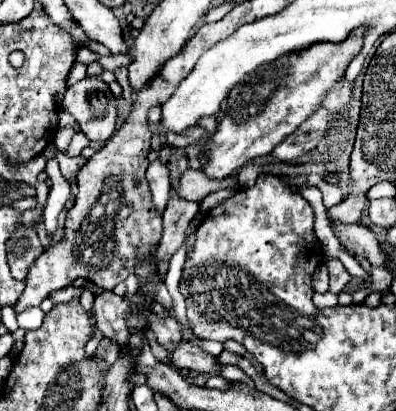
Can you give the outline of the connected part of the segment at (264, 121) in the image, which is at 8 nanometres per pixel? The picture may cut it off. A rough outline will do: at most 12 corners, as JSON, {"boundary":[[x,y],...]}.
{"boundary":[[360,27],[256,69],[228,95],[202,171],[230,177],[318,107]]}

